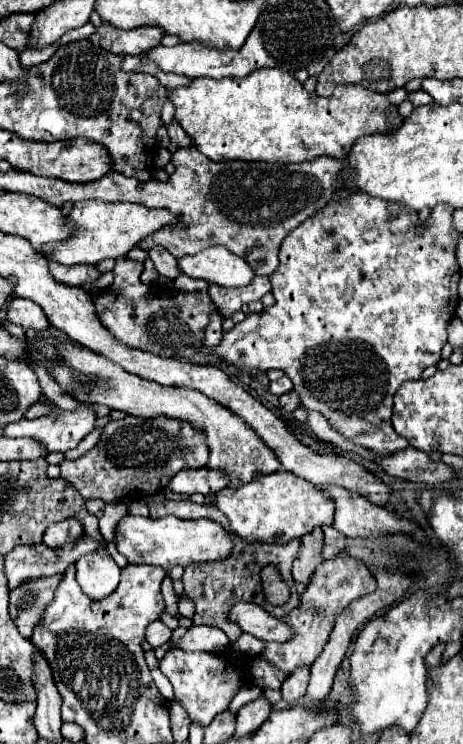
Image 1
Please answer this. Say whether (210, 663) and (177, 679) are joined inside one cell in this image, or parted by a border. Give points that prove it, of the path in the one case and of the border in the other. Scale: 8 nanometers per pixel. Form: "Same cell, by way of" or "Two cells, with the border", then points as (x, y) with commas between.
Same cell, by way of (191, 682), (185, 689), (177, 684)

